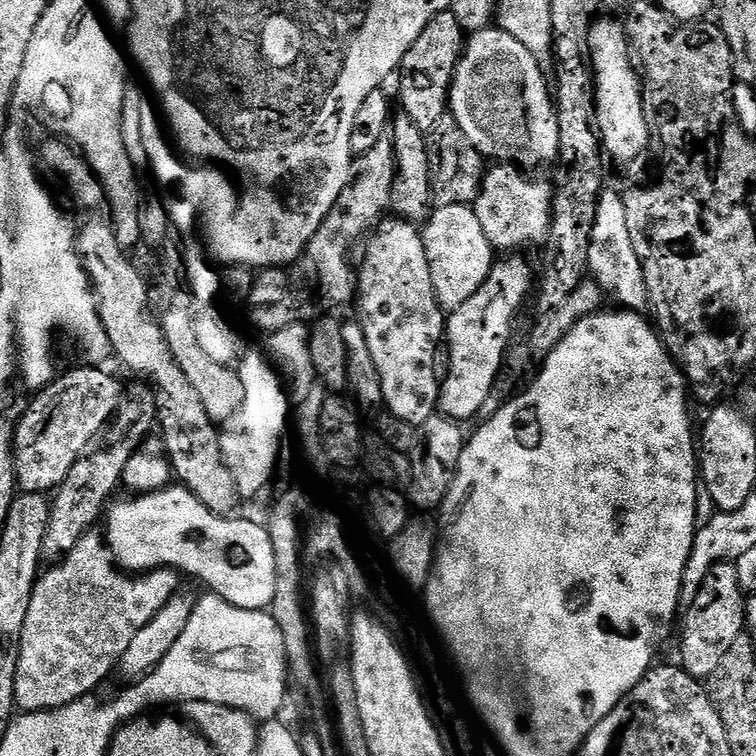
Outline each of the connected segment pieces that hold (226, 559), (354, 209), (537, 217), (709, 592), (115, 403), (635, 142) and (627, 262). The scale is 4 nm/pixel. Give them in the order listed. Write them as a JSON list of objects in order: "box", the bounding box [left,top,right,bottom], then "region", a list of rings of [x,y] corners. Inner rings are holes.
[{"box":[106,486,276,612],"region":[[[169,486],[159,492],[136,494],[128,499],[132,500],[117,499],[106,508],[106,548],[113,561],[125,573],[143,574],[157,568],[171,568],[179,570],[185,577],[188,575],[201,580],[208,587],[205,589],[211,590],[242,610],[259,612],[273,603],[276,580],[275,552],[272,549],[269,529],[263,523],[260,525],[252,520],[228,520],[232,518],[211,512],[206,506],[202,506],[202,502],[194,498],[190,489],[183,486]]]},{"box":[252,138,396,333],"region":[[[385,138],[370,150],[359,153],[352,165],[352,179],[346,190],[338,194],[338,202],[326,214],[322,226],[305,246],[304,253],[291,265],[286,298],[274,302],[274,306],[255,306],[252,324],[261,328],[261,333],[286,330],[286,326],[307,325],[322,316],[335,313],[356,294],[357,265],[352,264],[352,255],[357,255],[362,241],[385,219],[392,202],[392,187],[396,181],[396,151],[391,139]]]},{"box":[474,162,553,250],"region":[[[500,162],[492,167],[489,167],[484,173],[484,185],[478,194],[474,207],[482,222],[482,230],[486,230],[486,238],[490,238],[493,249],[524,250],[520,248],[528,248],[531,244],[547,245],[552,234],[553,186],[551,187],[544,180],[531,180],[528,177],[531,175],[527,171],[521,170],[511,162]]]},{"box":[679,563,746,678],"region":[[[735,563],[715,564],[710,574],[706,574],[694,602],[687,605],[682,616],[684,633],[680,636],[679,663],[684,671],[697,678],[707,678],[714,674],[714,670],[718,670],[722,658],[730,651],[730,646],[734,646],[738,637],[745,635],[745,599],[746,594],[738,582]]]},{"box":[12,368,122,494],"region":[[[72,368],[61,376],[59,373],[33,396],[36,397],[29,402],[28,409],[19,413],[16,421],[12,457],[19,491],[48,494],[60,487],[66,474],[70,474],[70,466],[74,466],[74,462],[78,462],[78,458],[93,447],[97,437],[111,424],[112,417],[120,408],[122,384],[120,388],[119,382],[100,368]]]},{"box":[588,18,650,164],"region":[[[616,18],[597,19],[588,30],[588,52],[596,85],[596,122],[602,148],[620,164],[638,159],[650,140],[641,115],[640,92],[636,92],[636,80],[632,80],[628,56],[624,56],[624,37],[621,21]]]},{"box":[589,188,649,312],"region":[[[606,188],[600,193],[594,232],[591,234],[589,271],[593,279],[607,291],[611,290],[631,311],[644,312],[649,309],[648,290],[643,274],[643,264],[639,260],[631,241],[630,228],[627,225],[626,208],[623,195]]]}]

